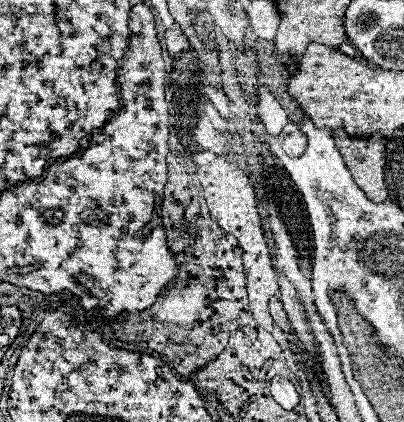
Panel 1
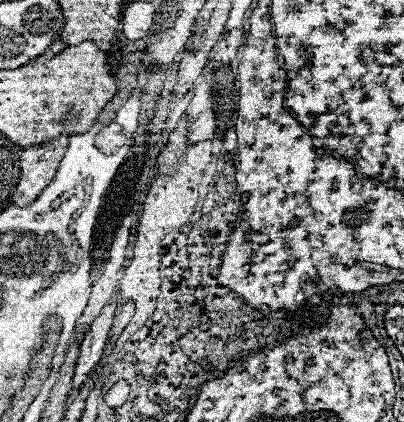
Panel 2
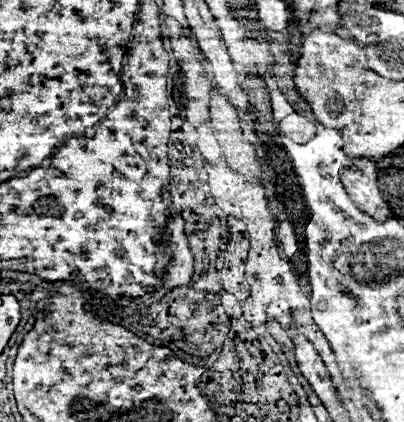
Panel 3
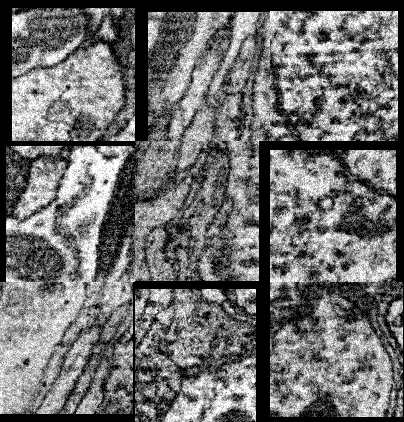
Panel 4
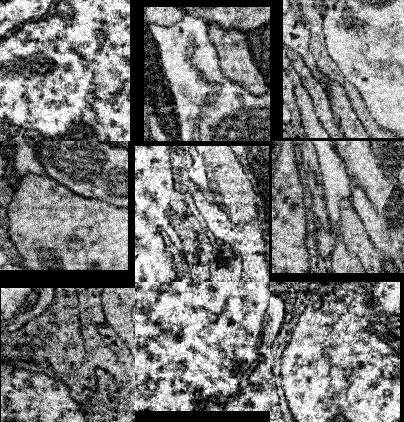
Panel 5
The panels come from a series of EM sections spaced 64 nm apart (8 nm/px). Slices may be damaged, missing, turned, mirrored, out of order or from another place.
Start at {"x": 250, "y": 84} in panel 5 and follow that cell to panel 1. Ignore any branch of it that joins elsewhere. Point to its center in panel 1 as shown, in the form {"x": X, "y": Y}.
{"x": 364, "y": 157}

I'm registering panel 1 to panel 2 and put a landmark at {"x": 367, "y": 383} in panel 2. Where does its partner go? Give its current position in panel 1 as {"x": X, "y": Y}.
{"x": 36, "y": 383}

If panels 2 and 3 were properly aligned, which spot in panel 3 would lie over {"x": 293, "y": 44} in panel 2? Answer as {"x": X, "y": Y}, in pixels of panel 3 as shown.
{"x": 114, "y": 35}

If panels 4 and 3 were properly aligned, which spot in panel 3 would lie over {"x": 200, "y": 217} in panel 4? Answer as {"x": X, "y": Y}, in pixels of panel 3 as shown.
{"x": 196, "y": 209}

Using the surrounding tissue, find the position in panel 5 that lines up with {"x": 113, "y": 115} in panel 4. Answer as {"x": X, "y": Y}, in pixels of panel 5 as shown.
{"x": 18, "y": 246}

